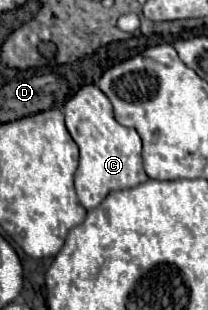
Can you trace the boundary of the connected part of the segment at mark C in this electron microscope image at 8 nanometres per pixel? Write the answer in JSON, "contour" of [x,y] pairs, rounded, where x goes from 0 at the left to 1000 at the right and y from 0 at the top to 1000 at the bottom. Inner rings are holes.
{"contour":[[[466,274],[389,281],[293,345],[293,358],[341,442],[389,481],[389,513],[380,513],[380,539],[361,558],[361,610],[370,610],[370,635],[389,661],[418,681],[466,668],[514,635],[514,623],[563,616],[563,610],[659,603],[716,577],[678,519],[668,429],[553,390],[534,332]]]}

